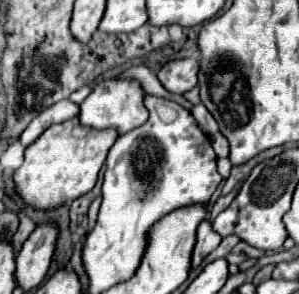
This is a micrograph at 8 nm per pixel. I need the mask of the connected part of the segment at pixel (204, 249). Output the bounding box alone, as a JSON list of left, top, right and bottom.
[191,221,221,267]

